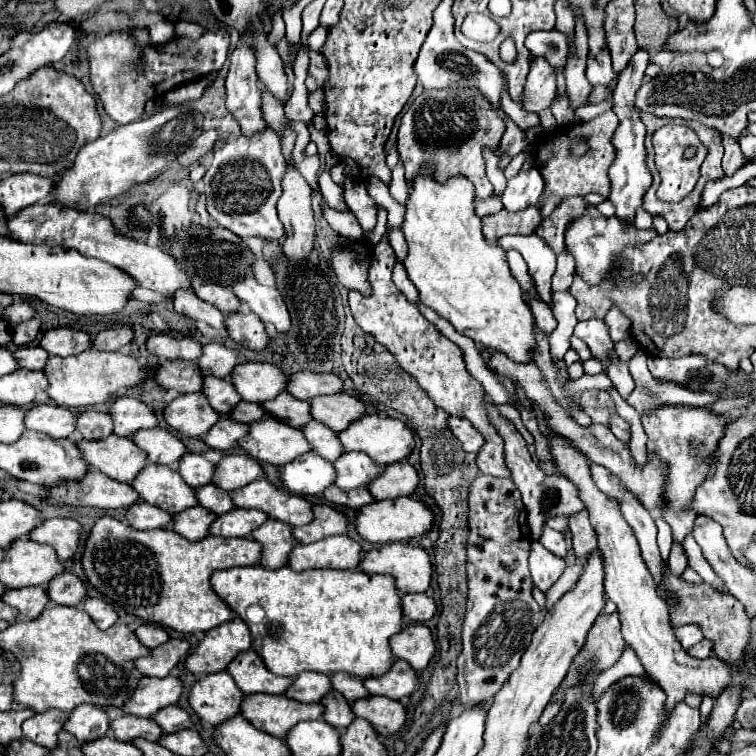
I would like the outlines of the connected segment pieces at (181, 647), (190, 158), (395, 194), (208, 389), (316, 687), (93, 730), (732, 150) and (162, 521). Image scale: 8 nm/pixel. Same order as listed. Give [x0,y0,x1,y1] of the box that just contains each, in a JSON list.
[[134,638,190,678],[178,130,220,166],[388,162,408,206],[202,376,240,414],[284,672,330,702],[64,704,110,742],[722,136,746,174],[126,502,172,530]]

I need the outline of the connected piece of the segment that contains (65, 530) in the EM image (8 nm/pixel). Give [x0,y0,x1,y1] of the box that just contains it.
[28,518,80,560]

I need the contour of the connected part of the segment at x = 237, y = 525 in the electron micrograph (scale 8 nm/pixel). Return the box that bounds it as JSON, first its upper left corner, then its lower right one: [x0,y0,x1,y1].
[210,508,268,538]

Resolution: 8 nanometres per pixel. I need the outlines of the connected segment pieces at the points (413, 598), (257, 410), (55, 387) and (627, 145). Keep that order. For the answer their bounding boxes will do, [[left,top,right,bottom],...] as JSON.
[[402,594,436,622],[226,402,266,424],[44,348,150,408],[610,52,652,224]]

